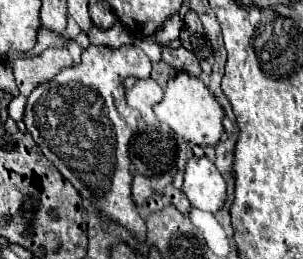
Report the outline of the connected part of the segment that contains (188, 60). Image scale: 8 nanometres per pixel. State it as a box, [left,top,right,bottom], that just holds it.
[162,48,202,76]

